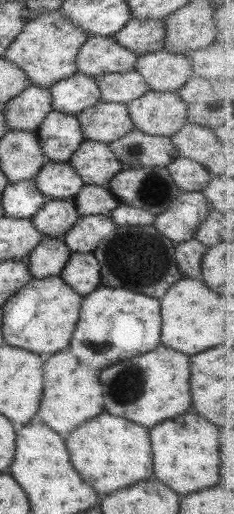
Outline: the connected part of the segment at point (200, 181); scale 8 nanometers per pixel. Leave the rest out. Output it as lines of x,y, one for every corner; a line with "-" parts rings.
177,157
165,167
177,189
183,192
200,192
212,178
198,162
183,157

